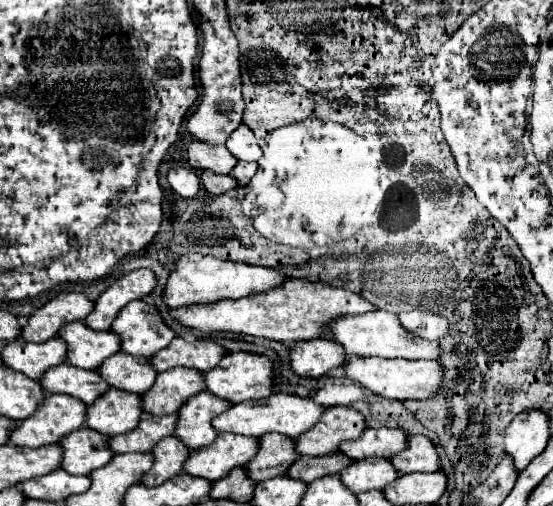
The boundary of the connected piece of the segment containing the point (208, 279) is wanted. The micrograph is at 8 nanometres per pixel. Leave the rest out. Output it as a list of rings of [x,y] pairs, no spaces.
[[[187,252],[175,260],[175,266],[161,292],[161,298],[169,308],[189,306],[189,304],[211,304],[223,298],[237,300],[237,298],[251,296],[253,292],[265,292],[269,288],[275,288],[283,280],[285,276],[281,276],[281,272],[273,268],[261,268],[261,266],[251,266],[245,262],[229,262],[215,256]]]

